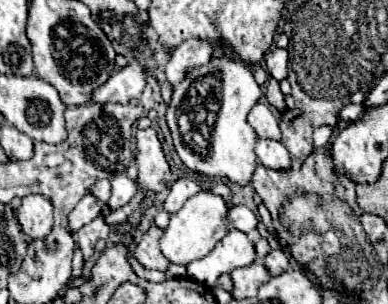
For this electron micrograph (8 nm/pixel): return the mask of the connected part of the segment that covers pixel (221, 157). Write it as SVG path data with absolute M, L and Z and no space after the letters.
M222 53L220 57L212 57L208 65L200 67L200 69L194 69L192 73L188 73L188 77L176 85L174 89L174 95L172 95L172 101L168 105L168 111L166 111L166 121L168 121L168 127L170 127L170 133L178 133L178 109L182 105L182 99L186 97L188 89L202 77L206 75L214 75L218 73L220 75L220 83L222 83L222 93L220 93L220 111L218 111L218 119L212 127L212 137L210 137L210 147L208 147L208 155L200 155L200 153L194 153L190 149L186 149L182 145L182 141L174 141L174 149L178 153L178 157L182 159L182 163L194 171L194 173L200 173L200 175L206 175L206 177L226 177L230 179L232 183L244 187L252 181L252 175L254 175L254 169L258 165L258 157L254 153L254 145L256 145L256 133L254 129L246 123L246 115L248 111L258 103L258 99L262 97L262 91L252 75L252 71L246 67L244 61L228 55L228 53Z

